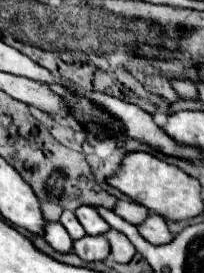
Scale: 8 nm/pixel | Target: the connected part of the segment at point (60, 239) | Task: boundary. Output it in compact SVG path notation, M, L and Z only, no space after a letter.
M46 222L44 238L58 252L70 252L72 250L72 238L64 230L64 226L60 226L58 222Z

